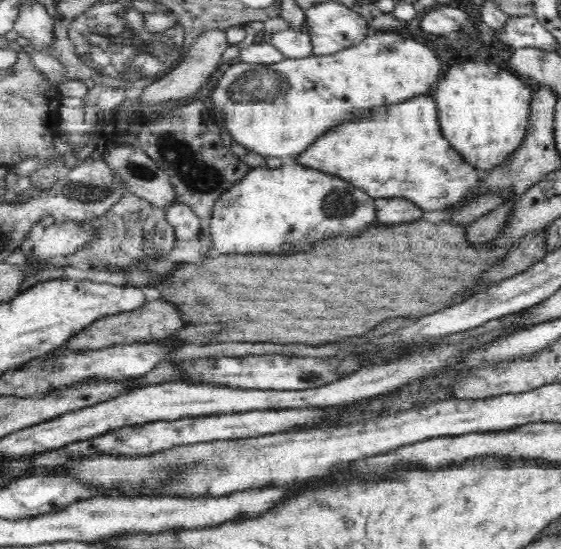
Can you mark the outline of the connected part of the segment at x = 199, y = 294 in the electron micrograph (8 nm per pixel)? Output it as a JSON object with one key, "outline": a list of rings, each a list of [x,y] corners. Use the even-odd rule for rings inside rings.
{"outline":[[[422,218],[401,224],[376,223],[357,239],[345,239],[345,234],[341,234],[335,239],[323,239],[313,247],[317,247],[317,251],[309,251],[309,255],[289,255],[289,259],[285,259],[285,255],[281,255],[281,259],[221,255],[217,259],[207,257],[201,263],[179,264],[171,275],[161,278],[155,285],[149,284],[147,289],[159,291],[159,297],[173,303],[179,309],[184,324],[233,319],[233,327],[224,329],[214,340],[216,343],[306,343],[306,346],[319,347],[363,338],[390,320],[419,320],[427,314],[456,305],[477,293],[477,277],[485,275],[491,265],[499,265],[499,261],[503,261],[503,249],[493,253],[489,245],[473,245],[465,239],[465,229],[460,224],[445,220],[430,223]],[[317,297],[325,297],[325,303],[317,303]]]}

